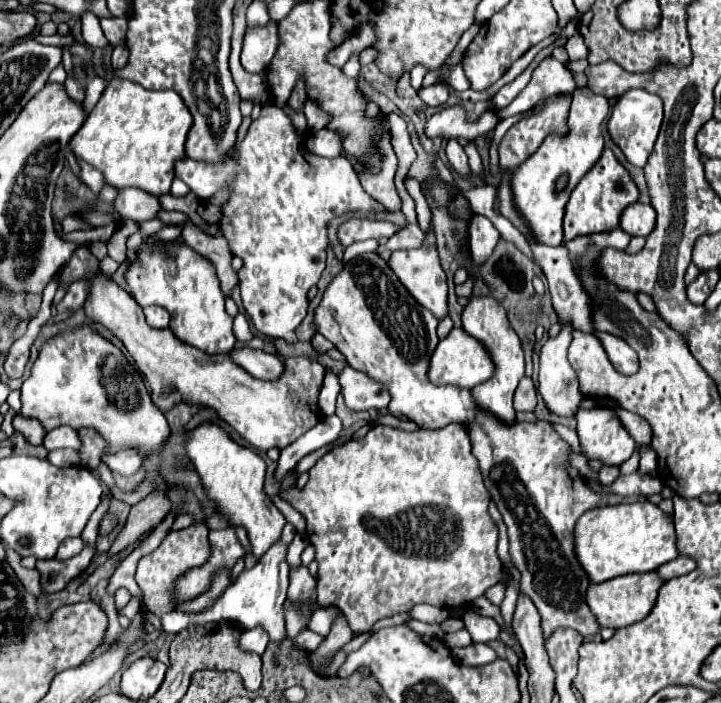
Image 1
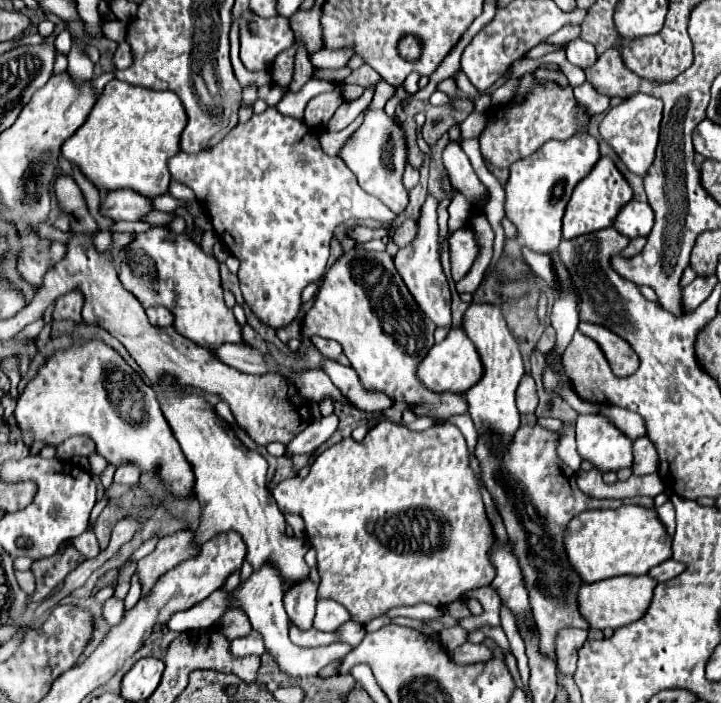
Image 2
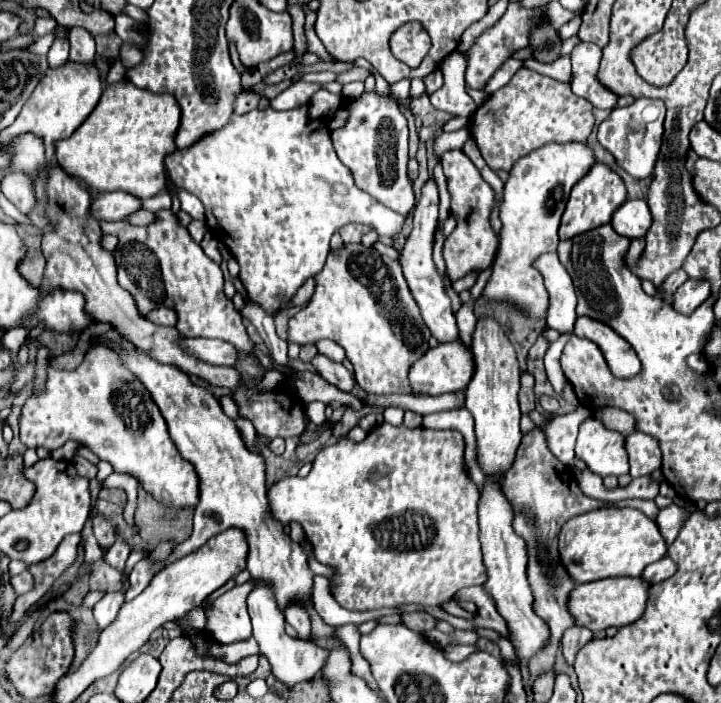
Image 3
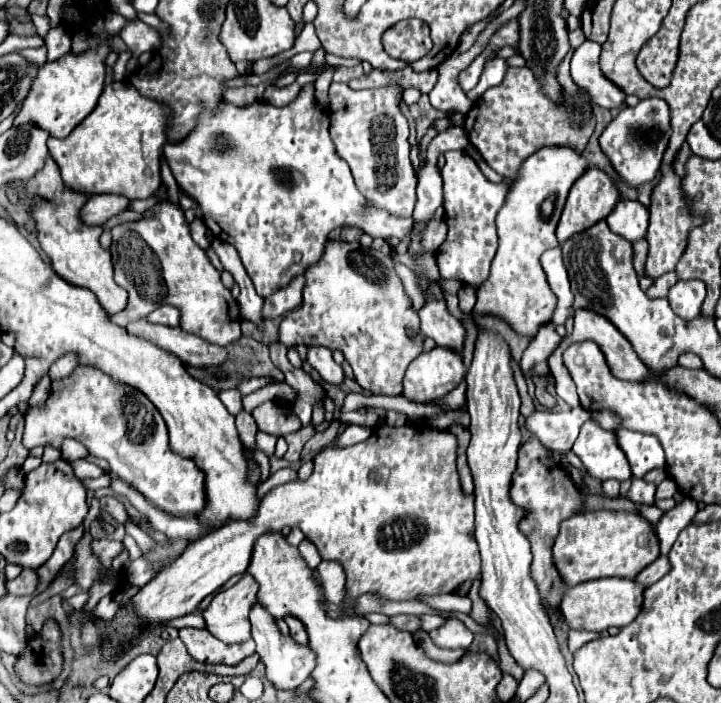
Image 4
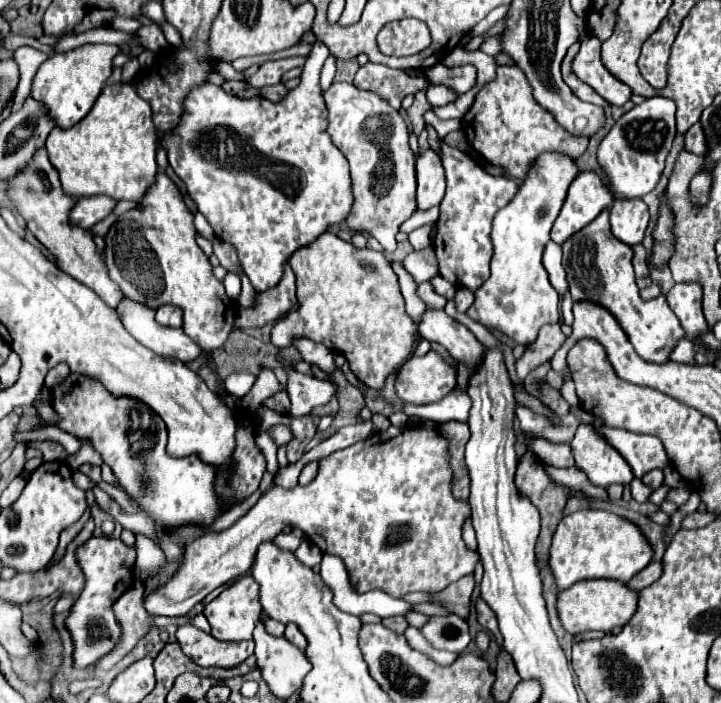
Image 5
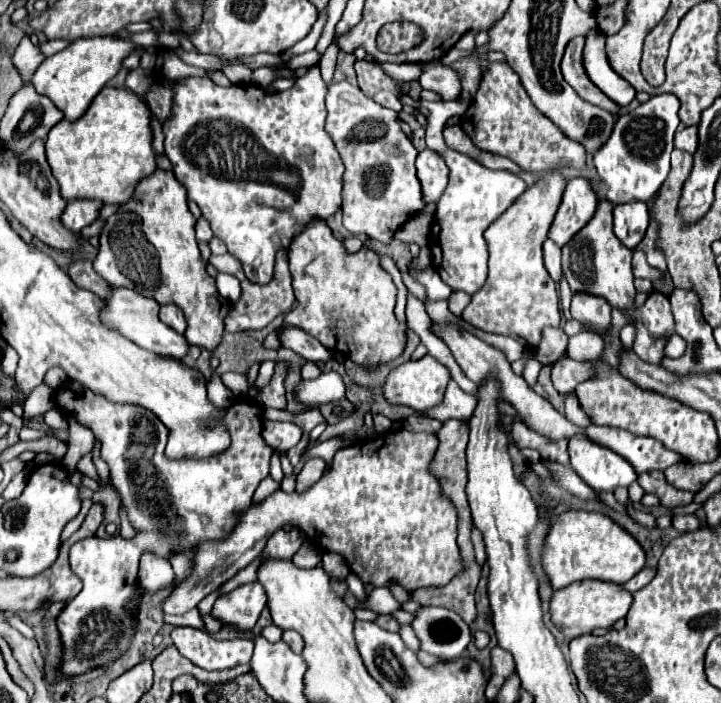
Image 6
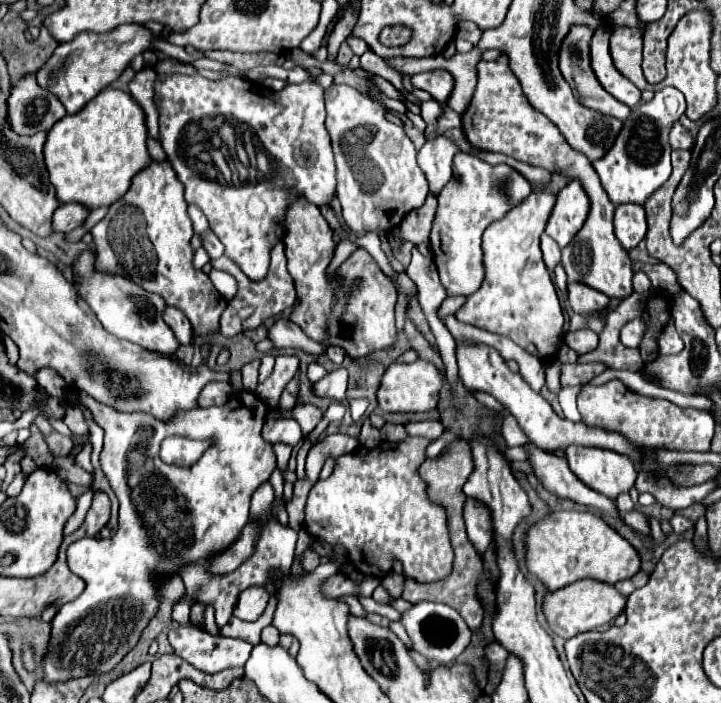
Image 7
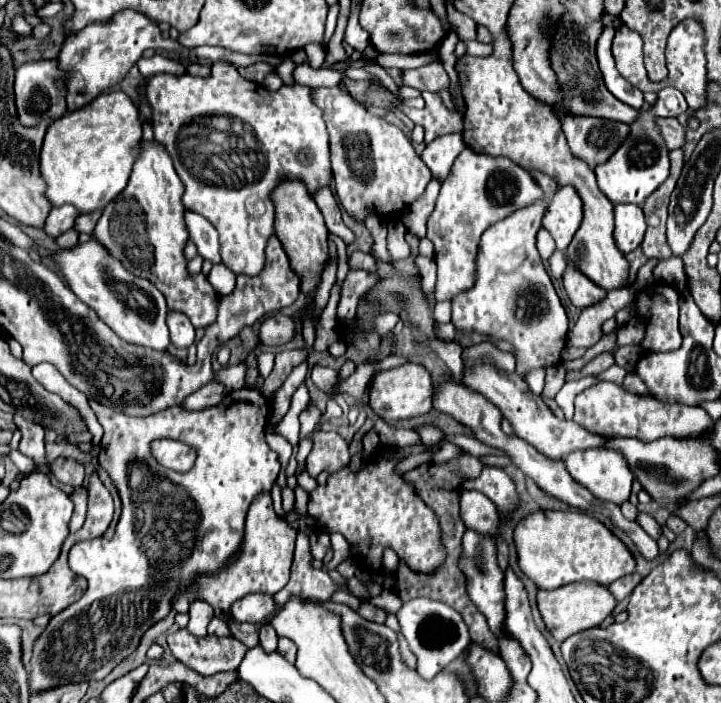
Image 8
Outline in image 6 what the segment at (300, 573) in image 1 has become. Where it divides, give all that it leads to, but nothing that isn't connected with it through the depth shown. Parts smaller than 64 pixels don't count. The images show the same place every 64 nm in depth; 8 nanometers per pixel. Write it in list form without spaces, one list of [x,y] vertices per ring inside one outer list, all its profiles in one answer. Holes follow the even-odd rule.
[[[284,630],[284,634],[282,634],[282,640],[284,640],[288,646],[292,646],[292,650],[294,650],[296,654],[300,654],[300,652],[302,652],[302,648],[304,648],[304,640],[302,640],[302,636],[300,636],[298,632]]]

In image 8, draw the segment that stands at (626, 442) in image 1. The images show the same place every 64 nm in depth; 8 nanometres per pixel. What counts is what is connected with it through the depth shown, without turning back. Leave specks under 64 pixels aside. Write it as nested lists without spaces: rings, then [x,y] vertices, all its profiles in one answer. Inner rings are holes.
[[[588,448],[588,450],[578,450],[578,452],[570,452],[564,458],[564,464],[570,472],[570,476],[580,482],[582,486],[586,486],[596,498],[600,500],[608,500],[614,504],[622,504],[630,498],[630,490],[632,490],[632,480],[634,474],[630,470],[628,460],[624,458],[622,452],[616,452],[612,448]]]

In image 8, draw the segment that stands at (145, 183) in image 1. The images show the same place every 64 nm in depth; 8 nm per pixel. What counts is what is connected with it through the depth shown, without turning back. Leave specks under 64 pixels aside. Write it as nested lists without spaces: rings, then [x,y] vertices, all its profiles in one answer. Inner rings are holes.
[[[124,92],[100,94],[84,108],[54,120],[40,152],[40,172],[48,184],[48,200],[54,206],[72,204],[82,214],[104,208],[126,188],[132,164],[140,154],[140,142],[140,112]]]

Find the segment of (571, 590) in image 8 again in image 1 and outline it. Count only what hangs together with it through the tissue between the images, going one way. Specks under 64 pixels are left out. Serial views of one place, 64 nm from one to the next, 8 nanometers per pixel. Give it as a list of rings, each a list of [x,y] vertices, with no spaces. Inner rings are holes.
[[[656,572],[626,574],[626,576],[618,576],[608,582],[602,582],[602,584],[592,584],[588,588],[586,602],[592,608],[594,616],[598,618],[598,624],[602,628],[618,630],[618,628],[626,628],[630,624],[636,624],[650,614],[650,608],[656,604],[656,596],[658,596],[658,590],[662,584],[664,582],[660,580],[660,576]]]

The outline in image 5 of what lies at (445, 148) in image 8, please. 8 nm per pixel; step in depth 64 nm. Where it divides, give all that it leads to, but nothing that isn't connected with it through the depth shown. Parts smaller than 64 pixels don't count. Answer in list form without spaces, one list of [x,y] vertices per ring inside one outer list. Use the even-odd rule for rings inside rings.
[[[431,148],[418,156],[416,176],[418,176],[418,210],[438,206],[444,196],[446,180],[440,156]]]

